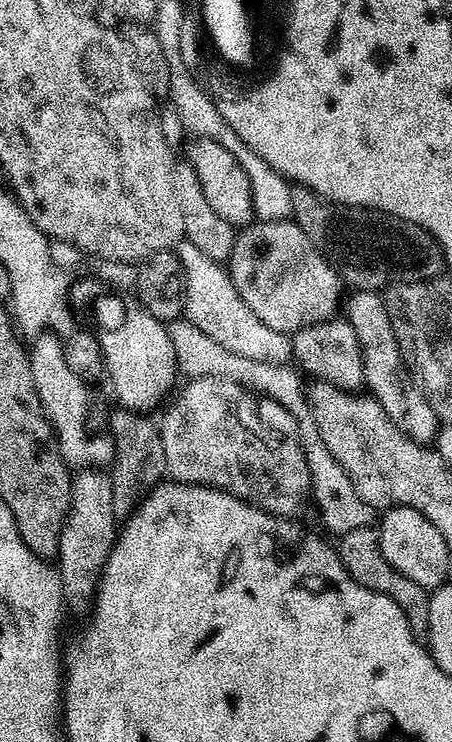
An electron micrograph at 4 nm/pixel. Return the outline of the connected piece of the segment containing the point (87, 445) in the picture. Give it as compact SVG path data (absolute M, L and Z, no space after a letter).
M41 334L35 337L30 346L28 361L34 374L38 398L42 402L44 417L52 424L56 445L60 447L64 463L76 470L100 470L111 465L114 454L111 439L93 438L86 430L86 414L90 403L89 385L78 378L66 363L63 339L56 334Z

